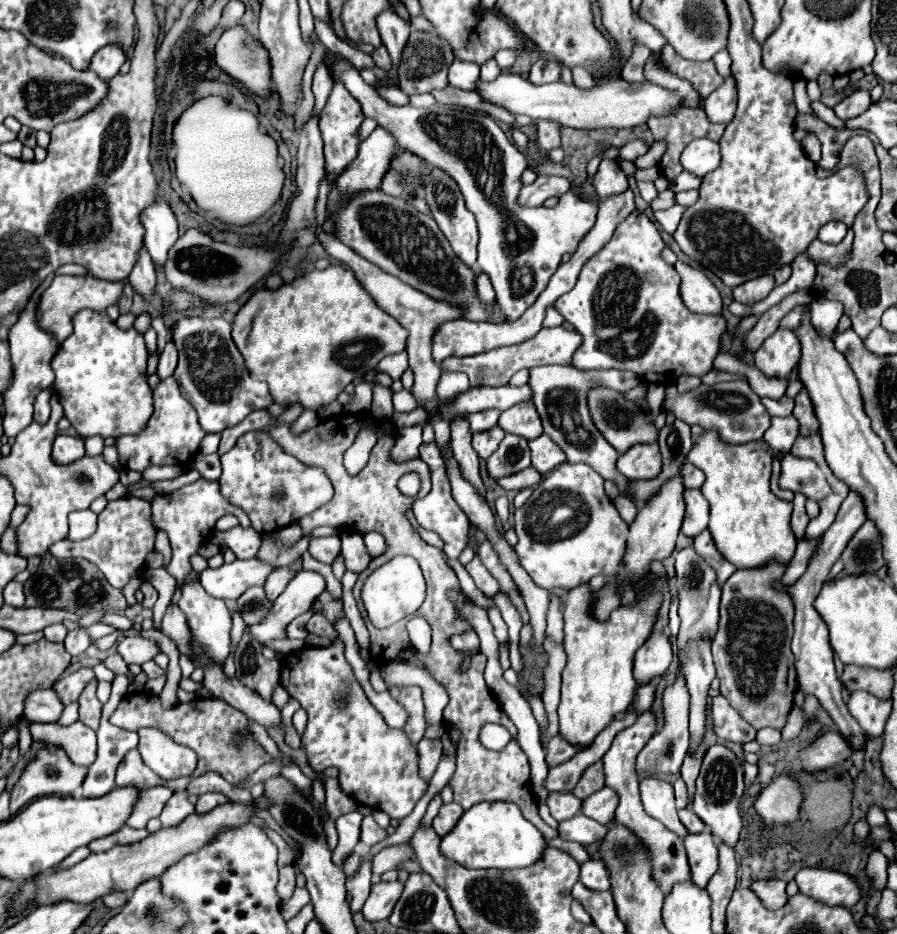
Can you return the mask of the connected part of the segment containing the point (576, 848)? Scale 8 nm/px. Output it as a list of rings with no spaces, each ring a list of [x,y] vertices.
[[[553,838],[553,840],[547,840],[547,842],[549,842],[551,846],[563,850],[563,852],[567,852],[569,856],[573,856],[579,864],[583,864],[585,860],[589,860],[589,854],[587,854],[585,848],[583,848],[581,844],[577,844],[577,842],[565,842],[565,840],[561,840],[561,838]]]

